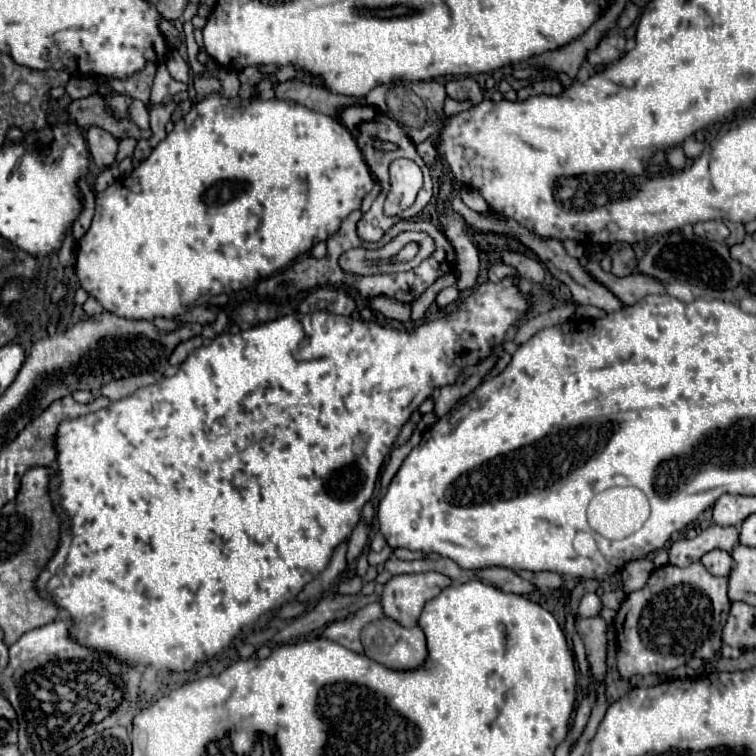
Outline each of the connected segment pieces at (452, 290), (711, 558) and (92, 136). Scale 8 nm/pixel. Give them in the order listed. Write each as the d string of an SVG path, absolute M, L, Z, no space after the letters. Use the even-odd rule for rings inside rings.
M451 285L451 287L441 289L435 301L437 301L437 305L439 305L441 309L447 309L447 307L451 307L453 303L457 303L459 297L461 297L461 291L457 289L457 285Z
M715 549L715 551L709 551L701 557L701 563L707 567L707 571L715 577L727 577L729 571L731 571L731 565L733 565L733 559L727 551L721 551L721 549Z
M89 127L85 131L85 137L87 137L87 145L89 145L89 151L95 159L95 165L99 169L111 165L115 161L115 153L117 153L117 139L107 133L105 129L101 127Z

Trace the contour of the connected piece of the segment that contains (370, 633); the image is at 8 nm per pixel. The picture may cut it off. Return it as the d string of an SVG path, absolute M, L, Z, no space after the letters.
M389 617L365 625L361 631L361 643L367 657L391 669L415 669L427 655L421 627L403 627Z

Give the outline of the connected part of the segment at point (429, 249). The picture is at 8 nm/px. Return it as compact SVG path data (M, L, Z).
M425 241L425 243L421 243L421 249L419 249L419 255L413 259L413 261L409 261L407 263L407 269L413 269L413 267L417 267L423 259L427 259L431 253L433 253L435 249L433 249L433 243L429 243L429 241Z

